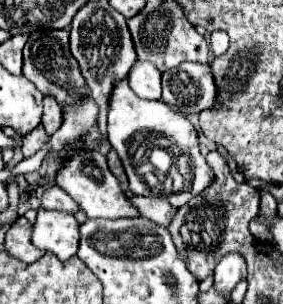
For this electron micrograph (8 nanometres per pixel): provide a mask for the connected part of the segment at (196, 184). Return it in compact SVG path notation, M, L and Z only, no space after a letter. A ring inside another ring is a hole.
M125 80L115 86L111 100L109 100L109 142L123 162L123 168L129 178L129 190L133 194L141 194L149 198L165 198L173 208L179 208L179 206L185 206L193 196L199 196L215 180L213 170L205 162L205 156L201 156L199 152L199 140L197 140L197 132L193 124L183 114L165 106L165 102L161 100L149 102L149 100L137 98L137 94L133 94L133 90L129 88L129 82ZM159 140L167 140L175 144L181 150L181 154L189 154L189 166L193 174L189 190L173 192L173 190L163 188L159 180L151 180L147 174L141 174L141 162L147 162L151 148L159 144Z

